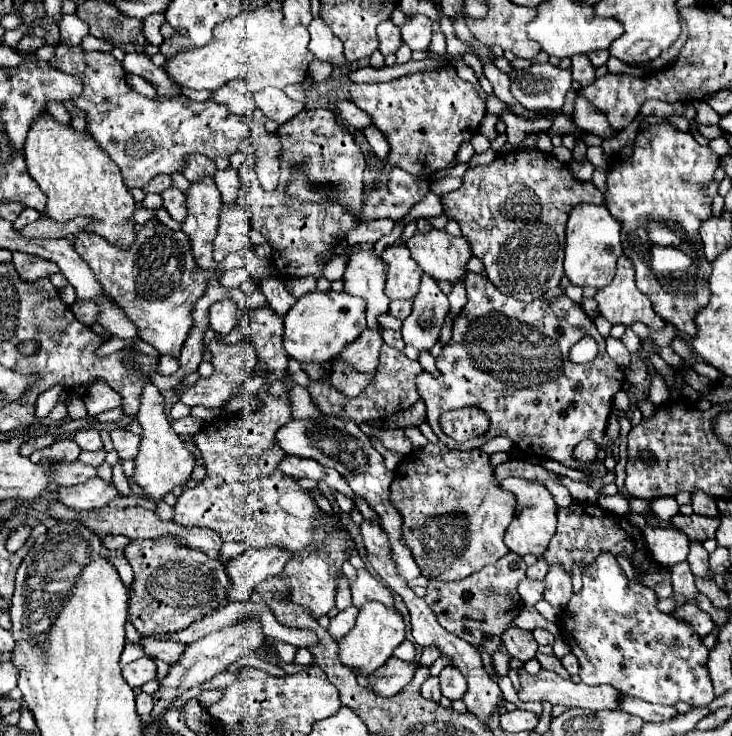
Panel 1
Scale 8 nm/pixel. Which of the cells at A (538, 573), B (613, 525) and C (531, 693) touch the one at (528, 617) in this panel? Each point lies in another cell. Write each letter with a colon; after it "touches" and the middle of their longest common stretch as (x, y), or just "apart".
A: apart
B: apart
C: apart

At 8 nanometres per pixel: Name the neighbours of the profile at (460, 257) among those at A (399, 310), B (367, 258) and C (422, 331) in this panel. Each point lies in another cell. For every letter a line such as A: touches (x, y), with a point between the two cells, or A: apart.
A: apart
B: apart
C: touches (431, 276)

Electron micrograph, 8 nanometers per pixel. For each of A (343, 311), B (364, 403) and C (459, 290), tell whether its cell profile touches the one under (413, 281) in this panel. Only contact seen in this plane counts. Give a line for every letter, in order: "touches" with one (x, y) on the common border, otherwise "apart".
A: apart
B: apart
C: apart

